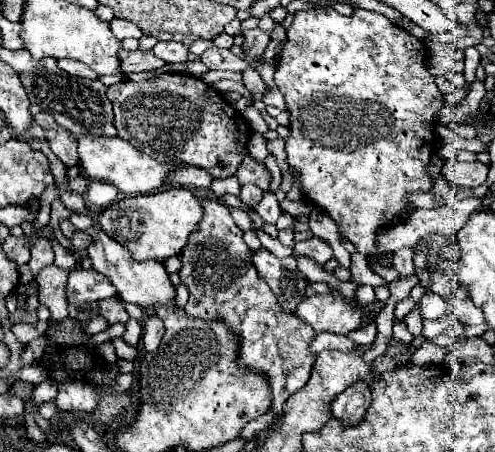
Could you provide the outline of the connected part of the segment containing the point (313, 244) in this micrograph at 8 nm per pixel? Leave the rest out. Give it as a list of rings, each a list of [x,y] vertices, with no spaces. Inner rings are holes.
[[[313,236],[311,240],[303,240],[295,244],[295,256],[305,256],[317,264],[325,264],[329,258],[333,258],[333,250],[327,242]]]

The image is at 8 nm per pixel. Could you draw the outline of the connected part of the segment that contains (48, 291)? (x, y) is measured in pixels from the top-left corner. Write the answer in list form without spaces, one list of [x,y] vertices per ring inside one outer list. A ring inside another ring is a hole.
[[[55,264],[51,266],[45,266],[37,276],[37,284],[41,286],[39,290],[39,304],[49,308],[51,312],[51,318],[49,318],[49,324],[59,324],[63,318],[67,318],[67,298],[63,296],[63,288],[67,284],[67,278],[69,274],[73,272],[73,268],[65,270],[65,268],[59,268]]]

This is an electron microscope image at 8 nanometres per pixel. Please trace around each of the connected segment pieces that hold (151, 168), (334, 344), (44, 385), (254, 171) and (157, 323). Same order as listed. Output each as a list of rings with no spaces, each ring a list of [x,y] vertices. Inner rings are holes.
[[[79,134],[75,136],[79,142],[79,160],[81,166],[85,170],[85,174],[91,180],[99,180],[99,182],[107,182],[119,188],[119,192],[123,194],[151,194],[153,190],[161,188],[165,182],[165,176],[169,174],[169,170],[177,168],[181,162],[173,162],[173,164],[159,164],[153,158],[141,154],[137,148],[133,148],[131,144],[127,144],[125,140],[121,140],[119,136],[93,136],[93,134]]]
[[[317,334],[311,340],[311,352],[319,354],[323,350],[351,350],[353,342],[347,336],[339,336],[339,334]]]
[[[47,379],[35,386],[32,397],[38,408],[44,402],[55,400],[58,395],[58,388],[53,380]]]
[[[245,156],[245,160],[241,162],[239,170],[237,170],[237,180],[239,184],[255,184],[259,186],[261,190],[269,190],[269,182],[271,182],[271,176],[267,172],[267,168],[259,162],[255,162],[251,156]]]
[[[149,316],[145,320],[145,330],[143,330],[143,348],[149,352],[159,346],[163,336],[163,324],[159,316]]]

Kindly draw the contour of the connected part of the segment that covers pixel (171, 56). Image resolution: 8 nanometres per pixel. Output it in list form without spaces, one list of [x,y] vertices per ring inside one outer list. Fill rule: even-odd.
[[[157,42],[153,52],[161,60],[165,60],[167,64],[175,64],[175,62],[187,62],[189,48],[179,44],[179,42]]]

